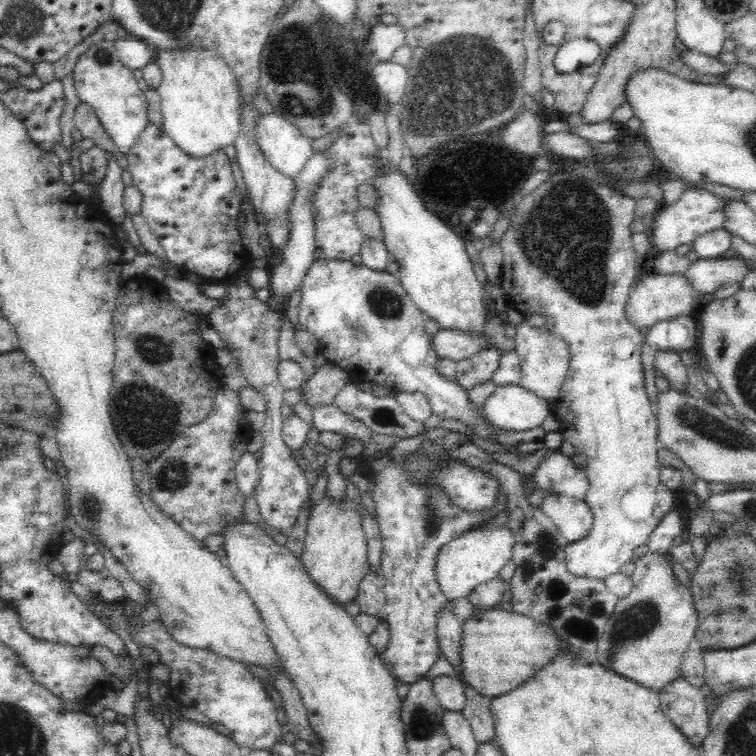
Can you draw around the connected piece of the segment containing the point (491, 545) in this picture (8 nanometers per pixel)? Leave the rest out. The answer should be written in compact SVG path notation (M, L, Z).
M507 525L470 529L444 544L436 558L436 580L448 601L467 597L478 584L498 577L500 569L512 558L516 540Z

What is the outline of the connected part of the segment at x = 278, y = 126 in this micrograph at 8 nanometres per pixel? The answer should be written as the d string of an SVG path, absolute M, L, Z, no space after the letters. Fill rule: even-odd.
M276 111L259 114L253 131L265 159L288 177L297 175L314 154L312 140Z

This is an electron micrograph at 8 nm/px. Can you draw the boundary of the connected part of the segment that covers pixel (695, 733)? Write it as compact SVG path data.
M678 676L659 690L659 697L663 713L688 739L690 745L701 749L709 727L704 688L692 686L685 677Z

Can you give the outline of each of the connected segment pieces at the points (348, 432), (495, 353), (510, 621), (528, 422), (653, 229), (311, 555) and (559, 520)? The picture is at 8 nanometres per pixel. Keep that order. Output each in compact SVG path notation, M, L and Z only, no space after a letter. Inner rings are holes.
M333 404L312 408L313 426L320 432L335 432L358 442L370 442L374 432L359 420L340 411Z
M492 347L459 360L456 365L455 380L465 389L488 382L498 368L500 355L501 351Z
M493 608L476 611L462 623L460 645L461 674L463 680L482 696L495 697L518 688L535 672L551 661L554 655L576 651L557 638L555 630L547 624L540 624L529 616Z
M521 384L495 385L483 410L490 424L508 431L536 428L552 413L553 403L539 398Z
M688 187L682 192L680 200L672 206L660 205L652 218L641 220L649 233L651 246L660 252L672 252L680 244L688 244L705 232L724 228L724 211L721 207L722 198L716 197L703 188Z
M324 496L311 510L307 522L304 552L301 563L313 582L317 584L334 602L342 604L357 598L360 581L366 571L367 543L362 528L362 519L353 502L334 500Z
M545 491L539 508L569 544L581 540L592 530L594 515L585 500Z

